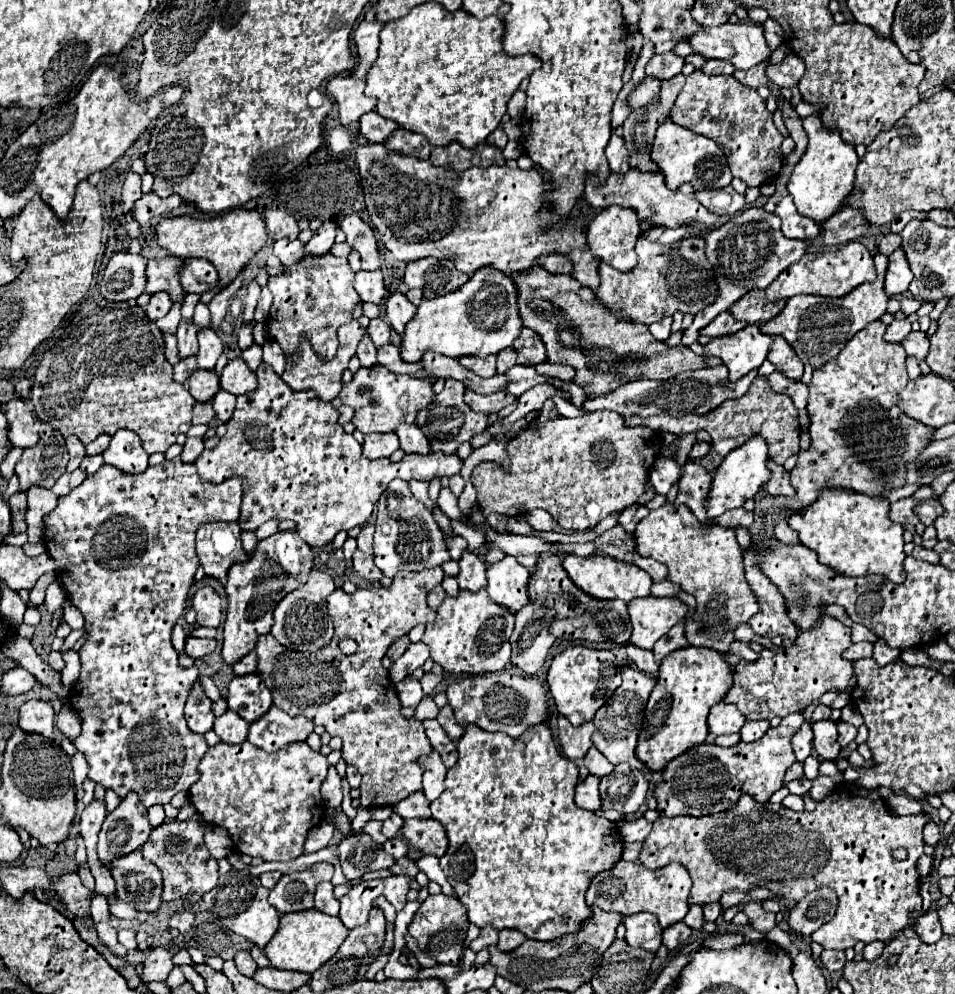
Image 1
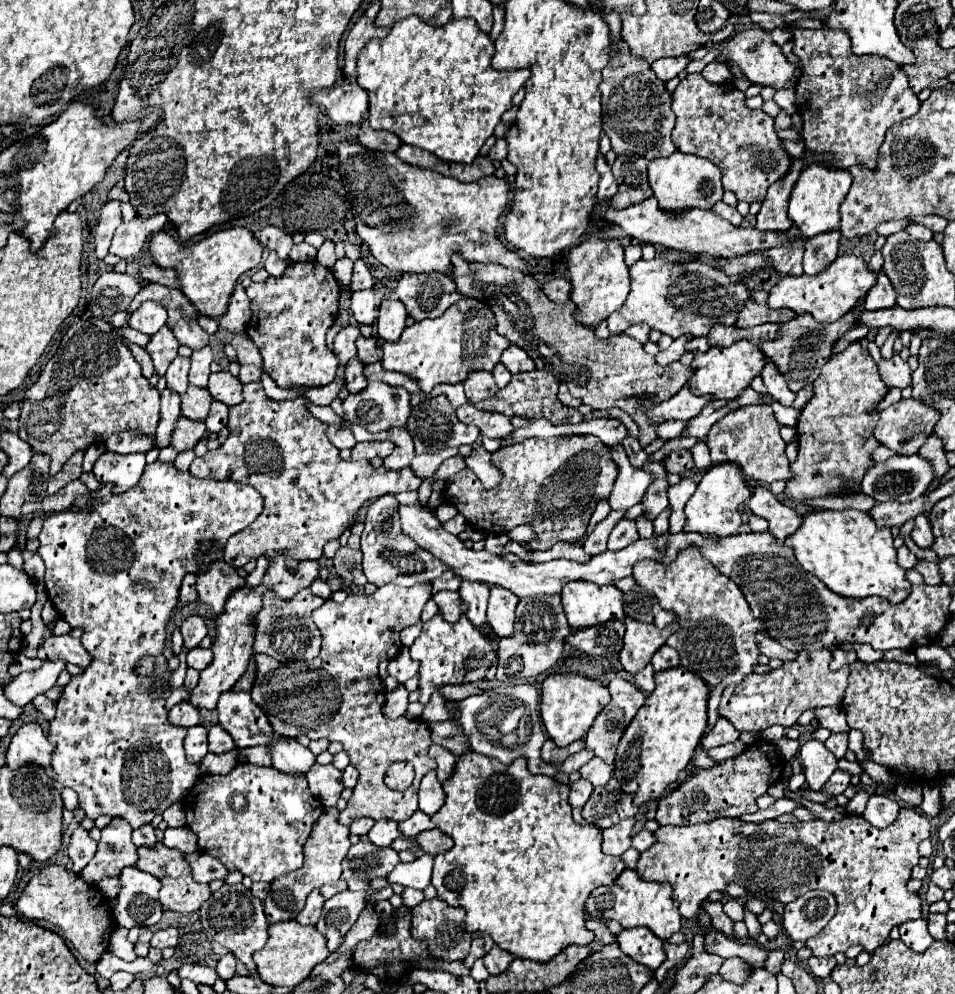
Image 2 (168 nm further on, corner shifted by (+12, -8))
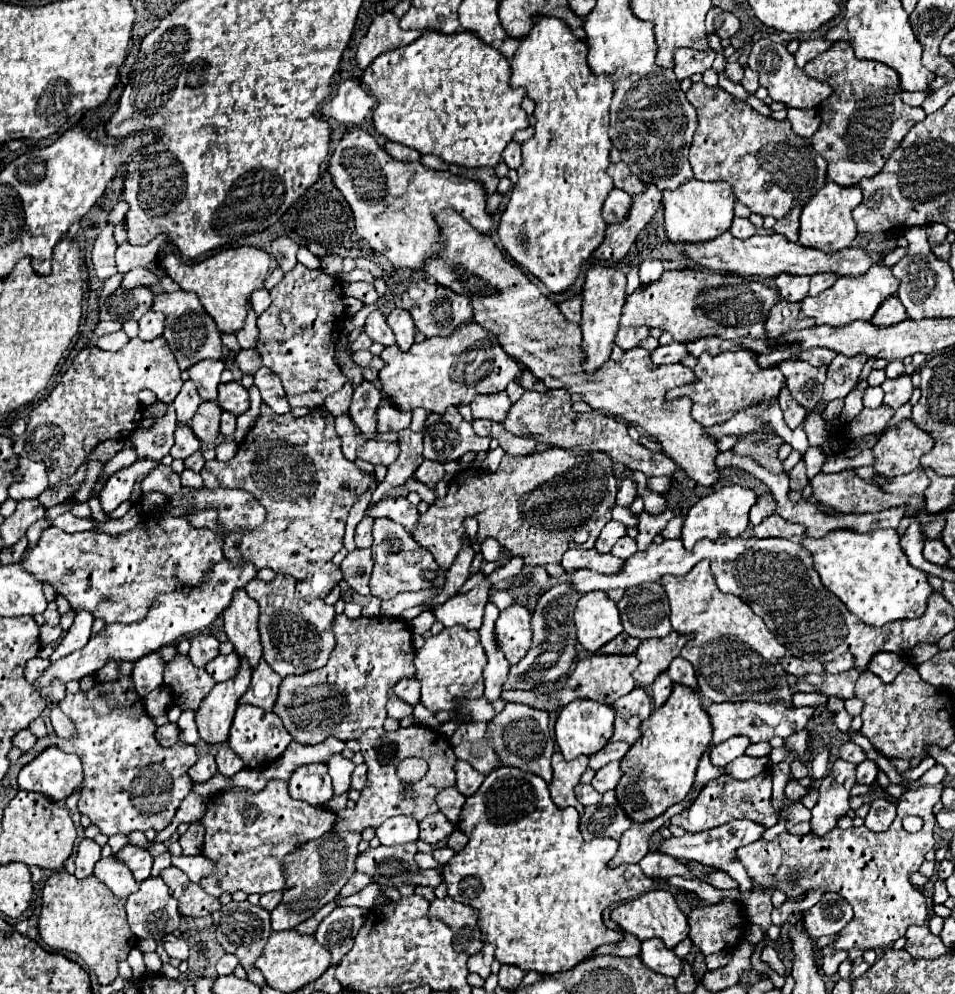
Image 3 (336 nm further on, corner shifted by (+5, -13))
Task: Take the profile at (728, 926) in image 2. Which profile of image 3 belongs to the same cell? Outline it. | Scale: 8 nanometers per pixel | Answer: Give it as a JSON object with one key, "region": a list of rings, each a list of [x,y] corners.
{"region":[[[766,946],[762,950],[761,959],[768,964],[773,970],[775,970],[779,975],[785,977],[787,974],[787,970],[778,957],[778,954],[772,947]]]}

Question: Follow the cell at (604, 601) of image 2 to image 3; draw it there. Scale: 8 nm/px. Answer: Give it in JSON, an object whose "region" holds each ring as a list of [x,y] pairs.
{"region":[[[592,591],[580,597],[574,611],[574,625],[578,643],[590,653],[622,633],[618,607],[604,591]]]}

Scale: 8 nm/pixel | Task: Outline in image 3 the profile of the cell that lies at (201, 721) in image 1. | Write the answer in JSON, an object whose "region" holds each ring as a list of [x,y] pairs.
{"region":[[[204,755],[198,759],[198,763],[188,771],[192,783],[204,783],[216,775],[216,761],[212,755]]]}

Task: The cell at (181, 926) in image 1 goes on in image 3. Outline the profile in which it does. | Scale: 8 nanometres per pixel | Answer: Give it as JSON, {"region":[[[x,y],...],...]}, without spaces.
{"region":[[[170,939],[170,941],[166,941],[166,943],[164,943],[164,949],[166,949],[166,953],[168,953],[170,957],[182,959],[182,961],[188,959],[188,945],[186,945],[186,941],[182,941],[182,939]]]}

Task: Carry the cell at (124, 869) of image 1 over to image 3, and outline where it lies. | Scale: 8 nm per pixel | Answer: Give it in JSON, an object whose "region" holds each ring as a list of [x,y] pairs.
{"region":[[[148,877],[140,883],[140,889],[126,901],[126,913],[128,925],[138,939],[152,937],[164,941],[164,937],[174,933],[180,925],[178,901],[170,897],[160,877]]]}

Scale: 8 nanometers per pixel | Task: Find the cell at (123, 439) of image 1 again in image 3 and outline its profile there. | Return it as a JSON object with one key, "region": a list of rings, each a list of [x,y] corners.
{"region":[[[144,459],[144,461],[136,461],[126,469],[116,471],[104,485],[102,493],[100,493],[100,505],[104,509],[104,513],[112,513],[120,503],[130,499],[132,487],[136,483],[136,479],[144,473],[148,473],[152,467],[156,465],[156,461]]]}

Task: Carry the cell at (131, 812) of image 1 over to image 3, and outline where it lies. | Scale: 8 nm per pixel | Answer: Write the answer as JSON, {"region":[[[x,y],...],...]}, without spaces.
{"region":[[[126,845],[118,855],[118,859],[122,859],[130,871],[134,873],[134,879],[138,883],[142,883],[144,879],[150,877],[150,869],[152,869],[152,855],[142,849],[142,847],[134,847],[134,845]]]}

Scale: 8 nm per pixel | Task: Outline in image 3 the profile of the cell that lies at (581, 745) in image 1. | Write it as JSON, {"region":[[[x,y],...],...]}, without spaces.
{"region":[[[554,753],[554,757],[552,757],[554,779],[550,783],[550,793],[552,793],[552,801],[556,803],[558,809],[576,807],[580,813],[584,811],[574,795],[574,787],[580,783],[580,775],[586,771],[586,767],[588,767],[586,755],[580,755],[572,761],[566,761],[562,757],[562,753]]]}

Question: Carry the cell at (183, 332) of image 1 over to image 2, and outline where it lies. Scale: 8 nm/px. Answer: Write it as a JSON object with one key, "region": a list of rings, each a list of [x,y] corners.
{"region":[[[177,354],[175,360],[173,360],[173,362],[169,364],[169,368],[167,368],[167,374],[165,374],[167,386],[169,386],[171,390],[183,394],[183,392],[187,390],[187,386],[189,386],[189,382],[187,382],[187,372],[189,372],[189,358]]]}

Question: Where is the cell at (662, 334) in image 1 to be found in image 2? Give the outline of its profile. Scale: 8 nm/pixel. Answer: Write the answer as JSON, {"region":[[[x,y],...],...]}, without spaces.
{"region":[[[647,324],[631,326],[631,328],[627,328],[627,330],[625,330],[625,334],[629,334],[629,336],[631,336],[631,338],[635,338],[635,340],[639,340],[641,344],[645,344],[645,342],[649,340],[649,332],[651,332],[651,328],[647,328]]]}

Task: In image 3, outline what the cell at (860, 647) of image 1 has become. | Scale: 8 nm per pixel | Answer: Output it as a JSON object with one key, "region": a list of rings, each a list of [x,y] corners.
{"region":[[[844,653],[844,655],[836,657],[834,661],[824,663],[824,669],[826,669],[828,673],[842,673],[842,671],[848,671],[848,669],[852,669],[852,667],[854,667],[854,657],[852,657],[852,653]]]}

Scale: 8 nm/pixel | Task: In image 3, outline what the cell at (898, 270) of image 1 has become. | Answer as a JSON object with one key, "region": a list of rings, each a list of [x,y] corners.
{"region":[[[890,297],[890,299],[886,299],[880,305],[876,315],[872,317],[872,325],[876,325],[876,327],[890,327],[890,325],[896,325],[896,323],[900,323],[904,319],[908,319],[908,315],[904,311],[904,305],[900,303],[898,297]]]}

